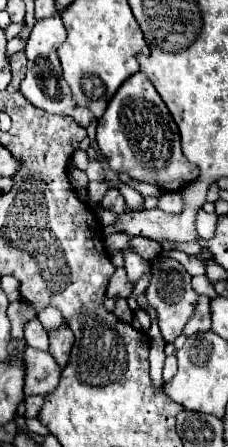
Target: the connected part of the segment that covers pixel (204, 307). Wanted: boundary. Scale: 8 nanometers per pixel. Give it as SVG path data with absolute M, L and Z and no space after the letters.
M200 296L196 314L192 316L192 320L184 328L184 334L186 336L192 336L192 334L198 334L198 332L208 332L210 330L210 304L208 302L210 300L206 296Z

